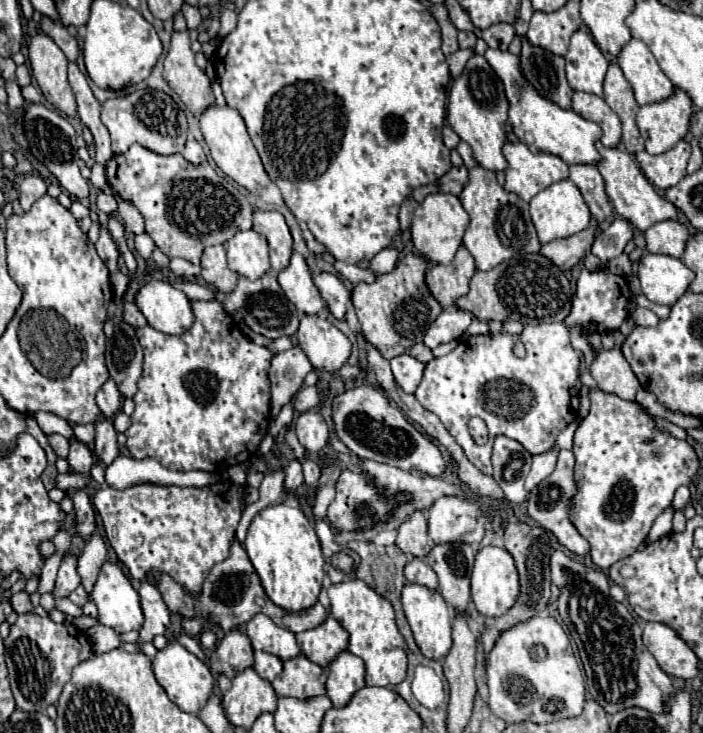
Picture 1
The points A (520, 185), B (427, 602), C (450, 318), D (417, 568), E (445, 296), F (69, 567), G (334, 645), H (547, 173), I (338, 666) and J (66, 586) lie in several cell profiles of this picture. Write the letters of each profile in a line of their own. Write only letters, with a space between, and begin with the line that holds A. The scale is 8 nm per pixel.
A H
B
C
D
E
F J
G
I

